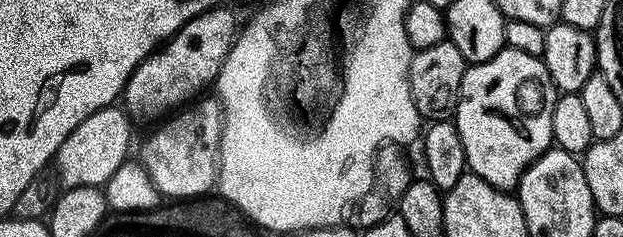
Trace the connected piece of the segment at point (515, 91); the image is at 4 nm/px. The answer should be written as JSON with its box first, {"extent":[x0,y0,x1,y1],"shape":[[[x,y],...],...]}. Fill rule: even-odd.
{"extent":[453,46,557,190],"shape":[[[504,46],[493,58],[467,67],[461,78],[453,121],[464,147],[466,167],[504,190],[516,187],[523,171],[552,147],[557,89],[542,59]]]}

